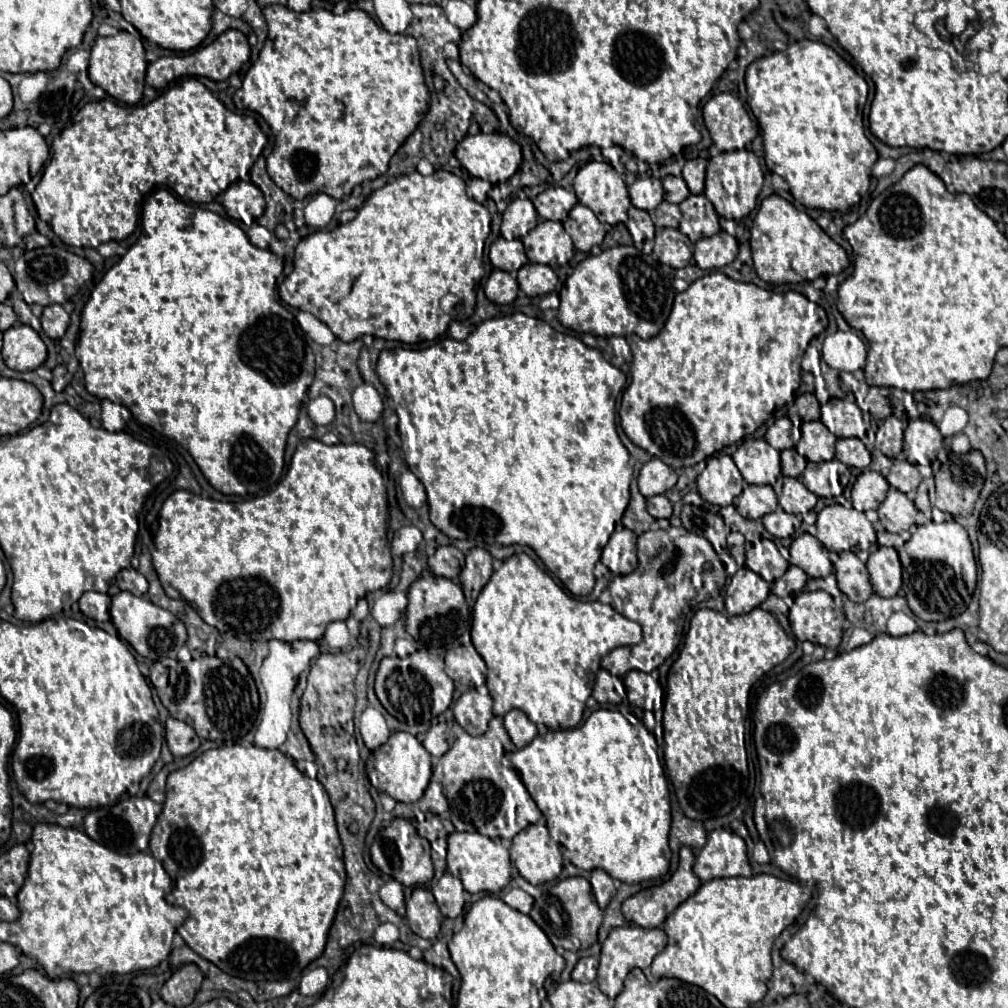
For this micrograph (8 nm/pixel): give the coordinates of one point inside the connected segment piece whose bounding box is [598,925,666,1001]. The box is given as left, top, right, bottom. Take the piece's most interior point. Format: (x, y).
(630, 946)

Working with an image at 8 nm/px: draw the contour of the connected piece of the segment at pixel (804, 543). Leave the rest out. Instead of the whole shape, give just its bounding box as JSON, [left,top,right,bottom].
[790,533,834,577]

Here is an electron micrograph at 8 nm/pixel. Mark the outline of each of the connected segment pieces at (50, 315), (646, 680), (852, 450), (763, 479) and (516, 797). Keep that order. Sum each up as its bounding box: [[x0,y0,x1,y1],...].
[[40,305,70,339],[623,670,664,711],[836,439,870,469],[732,439,780,485],[440,717,542,839]]

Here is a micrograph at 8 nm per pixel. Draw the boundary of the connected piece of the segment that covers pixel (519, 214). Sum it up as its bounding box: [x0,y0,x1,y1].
[502,199,538,239]

